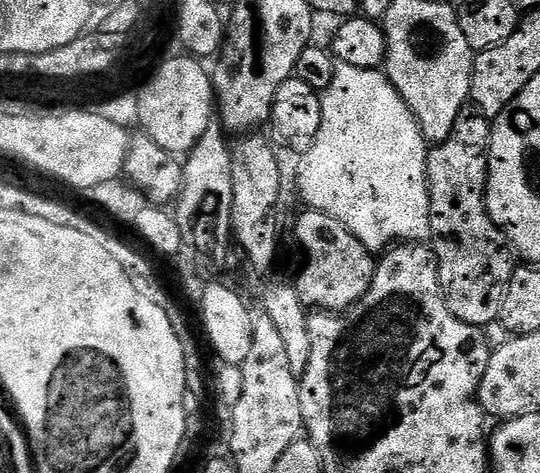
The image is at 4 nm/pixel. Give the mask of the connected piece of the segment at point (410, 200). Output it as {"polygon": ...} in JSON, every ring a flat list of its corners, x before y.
{"polygon":[[337,63,334,82,324,91,320,97,322,102,322,126,318,130,316,139,308,146,308,151,299,157,300,169,296,172,296,184,300,187,300,196,305,200,308,208,317,208,320,212,330,214,330,218,338,218,362,246,366,246,373,254,380,254,389,246,397,242,428,242,431,241,432,227,430,226,430,194,428,193,428,154,430,145,425,140,416,115,410,110,402,98,402,94,388,80,383,71,375,68,359,68,349,64]]}

